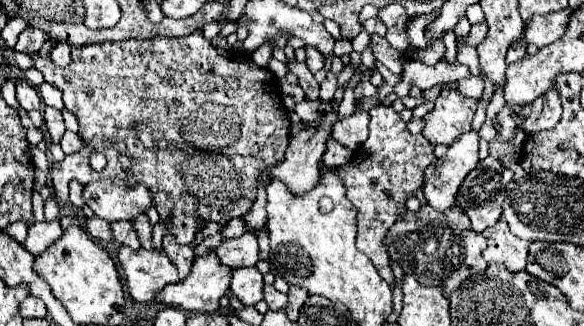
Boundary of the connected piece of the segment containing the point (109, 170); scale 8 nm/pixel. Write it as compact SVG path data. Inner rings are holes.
M195 31L187 37L153 37L153 39L125 39L125 41L117 41L117 43L93 43L93 45L81 45L71 49L71 63L67 67L57 67L51 63L49 57L39 57L37 53L33 55L35 61L35 69L39 69L45 77L47 83L51 83L53 87L57 87L63 93L63 103L65 109L69 109L77 121L79 121L79 137L85 143L83 149L95 149L95 151L103 153L106 157L106 166L100 171L101 179L113 179L119 177L125 183L143 183L147 185L147 189L151 189L151 197L153 197L153 207L159 211L159 219L165 221L169 219L169 235L175 237L175 241L179 245L189 245L195 241L195 233L197 233L197 225L207 225L207 223L219 223L225 225L229 223L233 217L241 217L245 215L255 201L257 195L257 179L259 175L277 165L279 161L283 161L287 143L289 143L289 129L291 129L291 121L289 121L289 113L285 111L283 103L281 103L281 93L279 93L279 83L277 77L269 71L269 69L261 69L261 67L253 67L247 55L237 55L237 53L229 53L229 55L219 55L215 51L215 47L203 37L201 31ZM119 155L127 155L133 157L133 165L131 169L123 169L119 165Z

